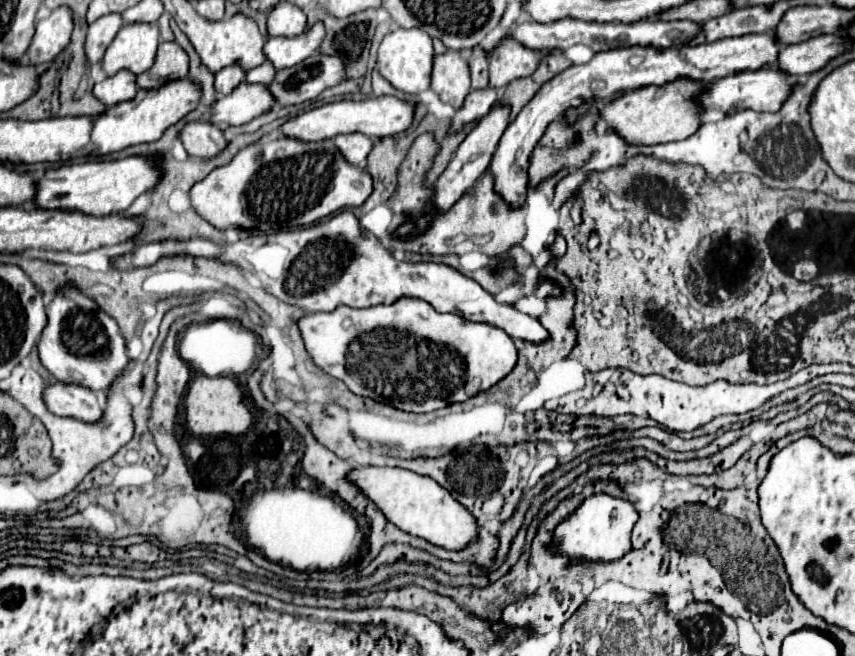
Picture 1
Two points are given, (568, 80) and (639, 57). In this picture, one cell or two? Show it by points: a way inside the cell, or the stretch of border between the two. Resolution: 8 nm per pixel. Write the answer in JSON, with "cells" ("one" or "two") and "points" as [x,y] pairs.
{"cells":"one","points":[[626,54]]}

